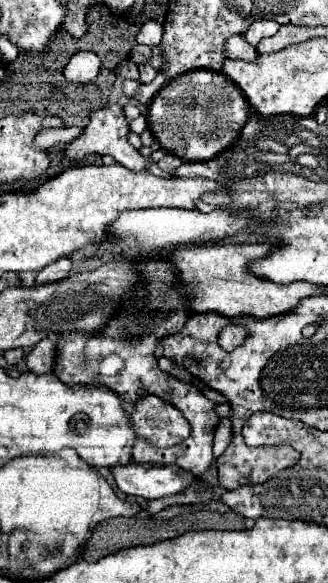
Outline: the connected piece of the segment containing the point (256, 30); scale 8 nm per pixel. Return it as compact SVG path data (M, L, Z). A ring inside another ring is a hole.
M256 20L252 22L252 26L248 28L248 32L244 34L246 42L250 42L252 46L258 46L258 42L264 38L264 36L272 36L276 34L280 28L278 22L272 22L272 20Z

